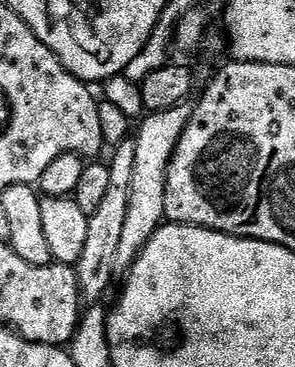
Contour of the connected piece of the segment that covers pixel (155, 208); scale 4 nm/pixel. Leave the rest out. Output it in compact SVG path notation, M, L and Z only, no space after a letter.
M188 103L180 104L179 106L175 106L171 110L163 110L162 112L150 112L148 115L144 117L140 121L139 127L141 129L136 129L135 139L133 140L133 145L135 146L135 171L131 174L131 199L127 201L127 219L123 225L123 234L119 241L119 250L115 253L115 268L114 273L117 274L125 274L128 273L129 269L132 268L133 263L139 258L139 254L145 247L147 246L147 242L151 242L151 238L155 233L157 233L157 229L161 227L162 224L166 223L165 219L165 191L167 190L167 170L169 169L169 163L171 162L171 158L175 154L175 146L179 144L179 138L183 134L183 130L187 126L187 122L189 121L189 113L191 111L190 105Z

